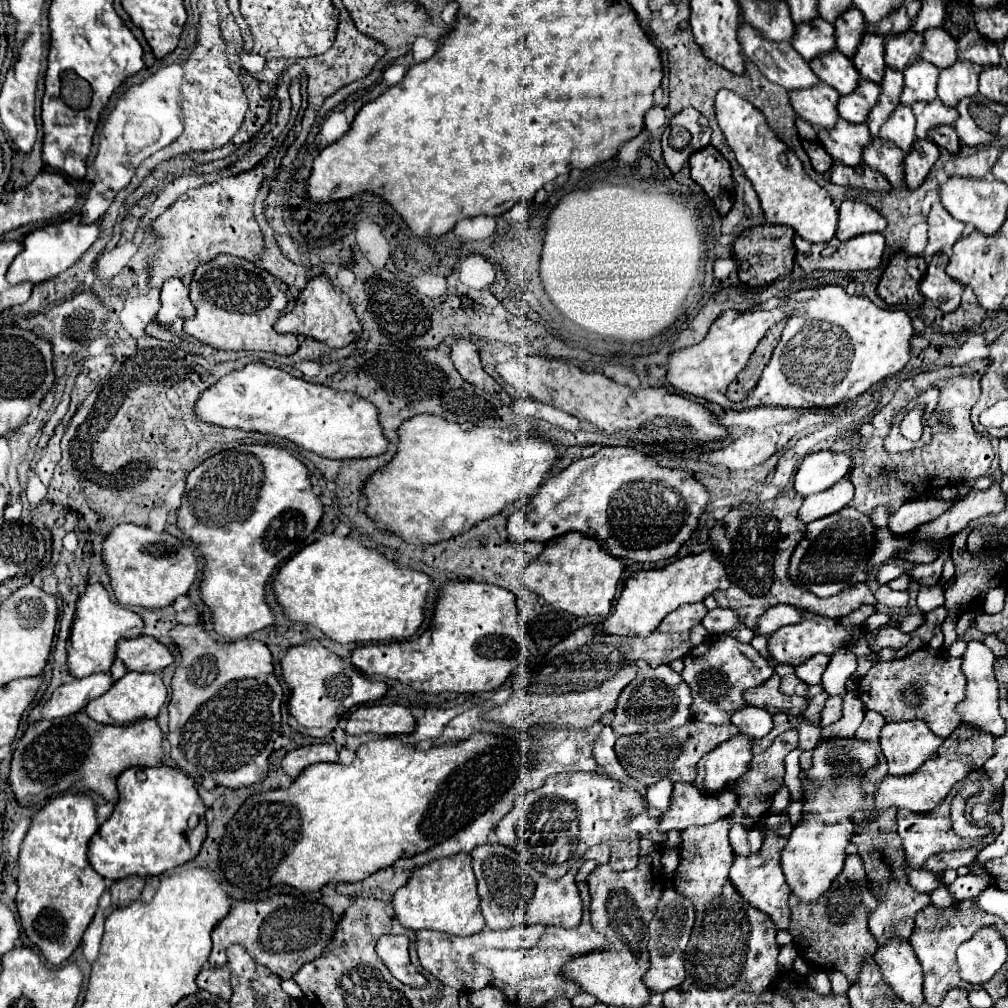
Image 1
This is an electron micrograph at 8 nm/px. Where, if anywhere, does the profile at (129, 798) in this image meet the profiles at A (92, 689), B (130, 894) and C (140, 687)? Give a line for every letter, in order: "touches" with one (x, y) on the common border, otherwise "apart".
A: apart
B: touches (129, 876)
C: apart

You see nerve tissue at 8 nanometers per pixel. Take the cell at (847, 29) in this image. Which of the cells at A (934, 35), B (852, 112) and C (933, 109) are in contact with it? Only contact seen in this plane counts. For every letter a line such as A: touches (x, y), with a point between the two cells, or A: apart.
A: apart
B: apart
C: apart

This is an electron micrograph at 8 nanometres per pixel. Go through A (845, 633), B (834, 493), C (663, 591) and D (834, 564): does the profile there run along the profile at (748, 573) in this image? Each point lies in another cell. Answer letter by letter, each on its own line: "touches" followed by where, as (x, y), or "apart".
A: touches (840, 615)
B: touches (799, 510)
C: touches (725, 571)
D: touches (807, 587)

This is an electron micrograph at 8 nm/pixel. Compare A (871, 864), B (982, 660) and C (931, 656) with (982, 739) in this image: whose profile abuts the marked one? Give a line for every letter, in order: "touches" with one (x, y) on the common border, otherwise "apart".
A: touches (881, 812)
B: touches (978, 729)
C: touches (953, 730)

